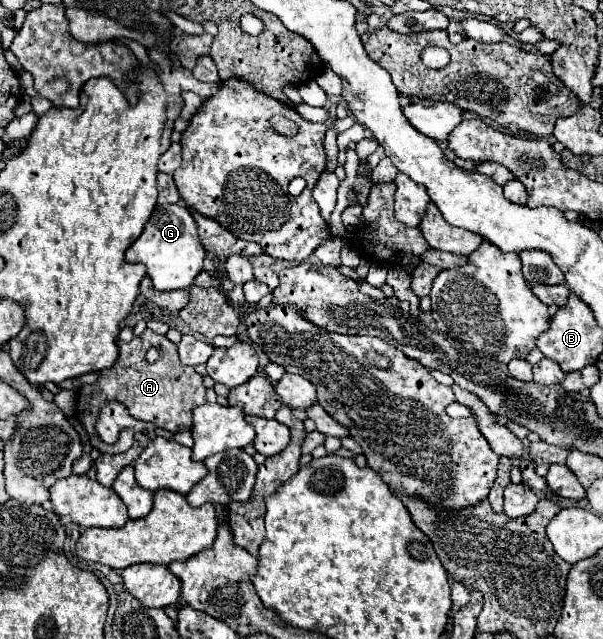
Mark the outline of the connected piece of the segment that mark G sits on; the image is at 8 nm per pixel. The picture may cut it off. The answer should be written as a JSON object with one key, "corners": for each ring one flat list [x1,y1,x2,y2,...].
{"corners":[[174,203,174,205,164,205,164,207,158,205,154,209,142,235,128,247,126,261,144,263,146,273,158,291,176,291,176,289,190,287,190,283,202,271,204,255,206,251,198,239,196,221,192,219,190,211,184,205]]}

